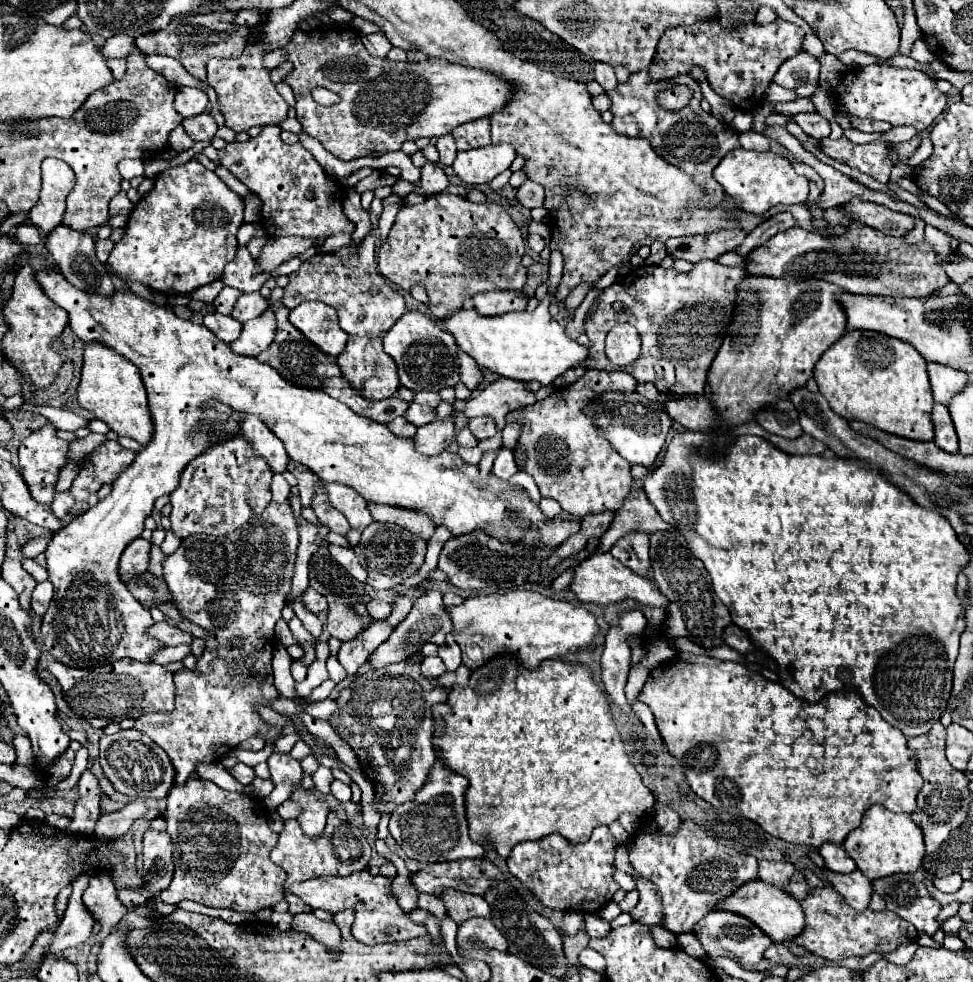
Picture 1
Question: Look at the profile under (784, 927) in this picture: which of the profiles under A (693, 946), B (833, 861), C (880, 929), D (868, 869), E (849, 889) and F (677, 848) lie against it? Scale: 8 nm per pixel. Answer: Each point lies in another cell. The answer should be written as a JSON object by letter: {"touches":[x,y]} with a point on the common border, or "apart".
{"A":"apart","B":"apart","C":{"touches":[805,920]},"D":"apart","E":"apart","F":{"touches":[738,890]}}

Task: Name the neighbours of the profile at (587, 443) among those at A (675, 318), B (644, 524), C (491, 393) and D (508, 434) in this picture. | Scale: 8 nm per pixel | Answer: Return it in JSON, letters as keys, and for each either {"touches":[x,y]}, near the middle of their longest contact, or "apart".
{"A":{"touches":[630,374]},"B":{"touches":[626,496]},"C":{"touches":[527,406]},"D":{"touches":[521,430]}}

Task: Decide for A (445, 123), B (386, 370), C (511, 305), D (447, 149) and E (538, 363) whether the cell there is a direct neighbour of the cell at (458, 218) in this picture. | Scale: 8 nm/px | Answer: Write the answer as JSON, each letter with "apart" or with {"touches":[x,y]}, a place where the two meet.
{"A":"apart","B":"apart","C":{"touches":[496,290]},"D":"apart","E":{"touches":[452,313]}}

